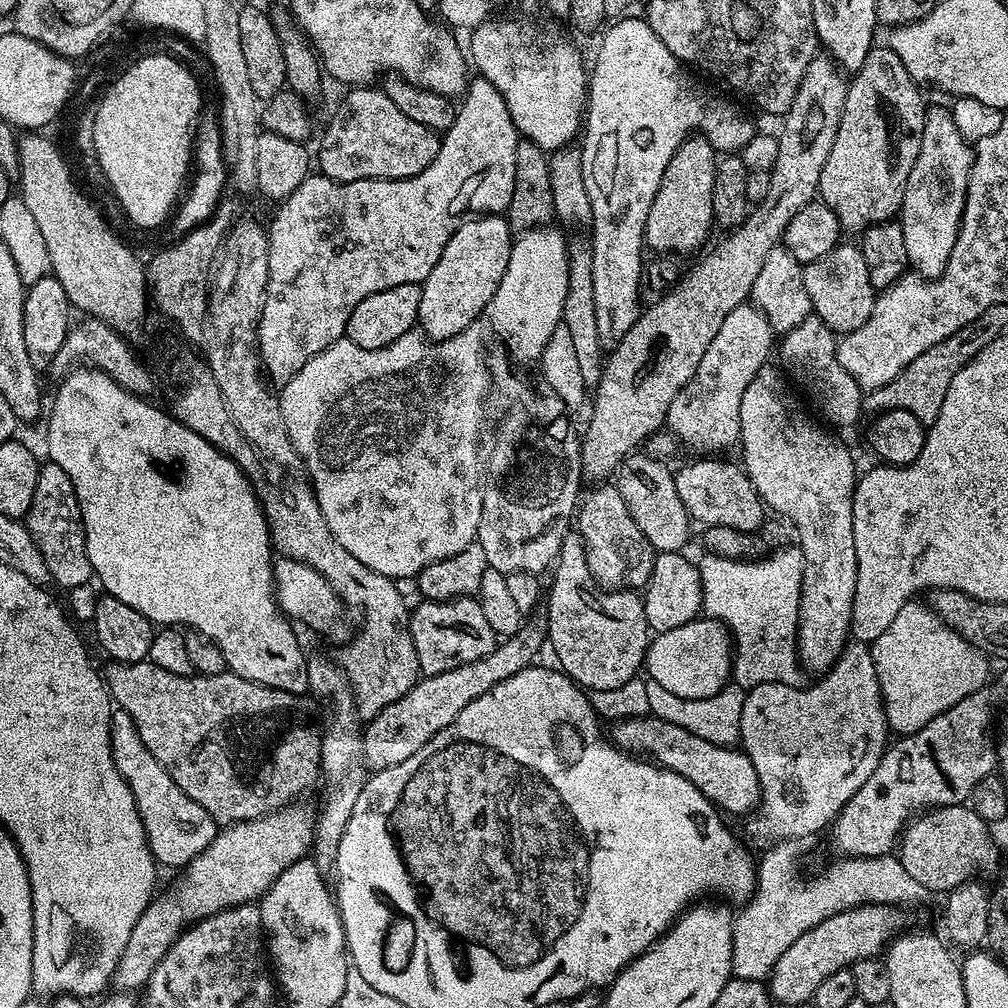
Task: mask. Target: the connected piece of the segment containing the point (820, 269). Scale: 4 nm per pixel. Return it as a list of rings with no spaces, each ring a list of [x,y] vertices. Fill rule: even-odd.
[[[841,242],[831,248],[822,258],[803,265],[806,294],[812,303],[812,312],[832,332],[843,334],[858,330],[868,319],[876,305],[877,289],[870,286],[870,272],[866,270],[866,258],[862,258],[862,250],[855,244]]]

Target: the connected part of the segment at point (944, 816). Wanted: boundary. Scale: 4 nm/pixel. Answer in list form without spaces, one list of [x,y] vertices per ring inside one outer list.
[[[955,804],[945,808],[931,809],[911,820],[898,841],[898,858],[906,866],[906,874],[926,886],[929,894],[947,894],[958,886],[975,881],[979,872],[992,872],[1000,864],[1000,852],[992,841],[990,825],[987,820],[978,818],[971,806]]]

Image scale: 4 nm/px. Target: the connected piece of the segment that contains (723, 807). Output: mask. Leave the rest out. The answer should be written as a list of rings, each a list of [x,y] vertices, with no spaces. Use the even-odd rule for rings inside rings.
[[[651,714],[629,720],[617,720],[611,728],[611,743],[621,752],[637,758],[651,758],[660,767],[682,774],[682,778],[693,784],[721,813],[729,817],[747,817],[755,813],[760,802],[758,774],[750,758],[739,747],[715,744],[705,736]]]

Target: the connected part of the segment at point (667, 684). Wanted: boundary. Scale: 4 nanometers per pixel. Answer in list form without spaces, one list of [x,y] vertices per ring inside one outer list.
[[[697,618],[674,630],[653,635],[648,645],[648,654],[644,657],[644,668],[647,679],[658,682],[658,686],[670,690],[670,694],[678,694],[678,698],[710,698],[729,683],[733,655],[734,645],[728,629],[718,620]]]

